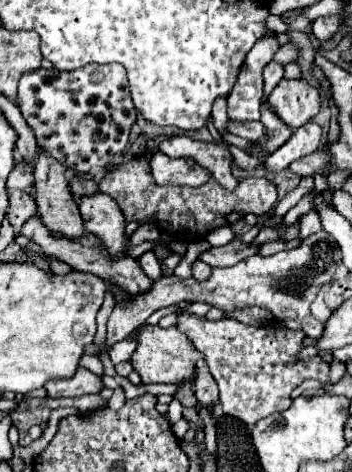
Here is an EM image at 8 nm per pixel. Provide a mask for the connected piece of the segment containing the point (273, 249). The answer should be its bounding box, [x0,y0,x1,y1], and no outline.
[259,238,302,256]

